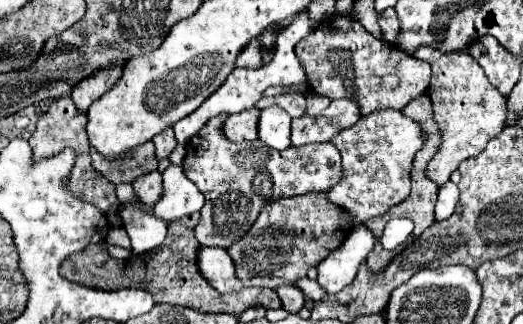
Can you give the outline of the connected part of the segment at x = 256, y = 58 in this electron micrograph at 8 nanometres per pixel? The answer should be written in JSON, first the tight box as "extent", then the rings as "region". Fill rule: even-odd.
{"extent":[235,37,263,69],"region":[[[255,37],[253,41],[249,41],[243,51],[239,53],[235,67],[247,67],[247,69],[261,69],[263,67],[263,45],[261,41],[257,41],[259,37]]]}

